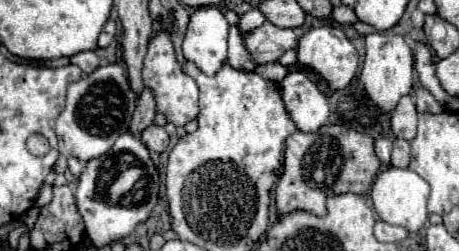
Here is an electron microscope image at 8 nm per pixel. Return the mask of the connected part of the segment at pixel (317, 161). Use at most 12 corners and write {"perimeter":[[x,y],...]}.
{"perimeter":[[346,126],[296,130],[276,186],[278,214],[326,214],[366,194],[374,138]]}

